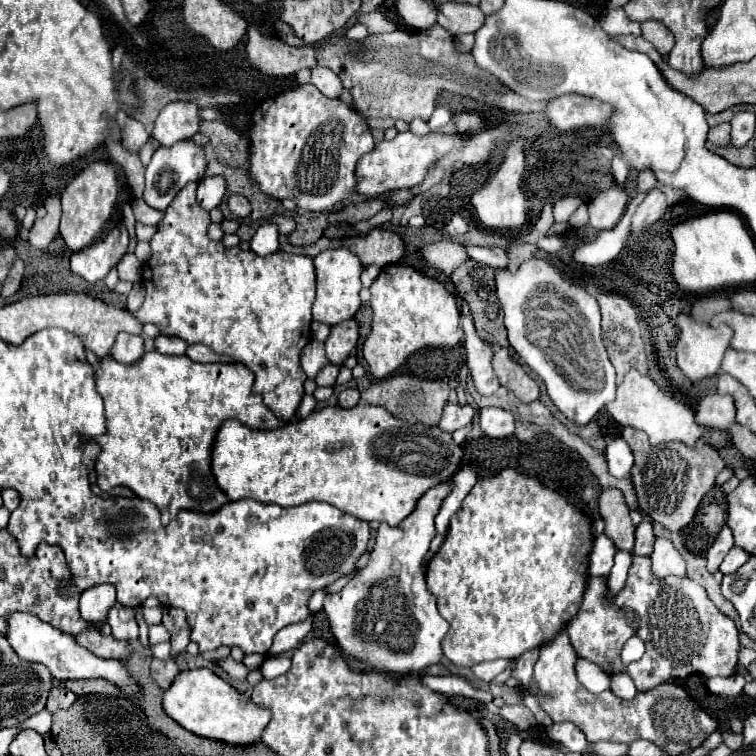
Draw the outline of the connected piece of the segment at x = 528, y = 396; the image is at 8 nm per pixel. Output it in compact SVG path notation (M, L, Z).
M489 344L489 346L493 348L493 370L495 370L497 378L499 378L499 384L505 386L511 394L515 394L521 402L525 402L525 404L535 402L535 400L539 398L539 386L537 386L537 382L535 382L517 362L513 362L513 360L509 358L507 350L503 350L503 348L499 348L499 346L493 346L493 344Z

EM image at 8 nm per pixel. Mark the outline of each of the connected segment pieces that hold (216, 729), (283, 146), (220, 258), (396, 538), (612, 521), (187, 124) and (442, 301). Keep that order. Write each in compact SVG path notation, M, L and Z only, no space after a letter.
M209 668L183 670L181 674L177 674L173 686L163 692L163 710L179 726L197 736L243 746L257 742L261 738L261 730L271 718L269 710L255 706L247 696L239 694L233 686L229 686Z
M299 84L293 90L267 98L261 106L261 118L249 128L249 164L247 176L259 192L275 200L293 200L299 208L311 212L327 212L337 202L355 192L355 168L361 156L375 148L369 124L359 110L349 108L343 100L323 96L313 84Z
M189 182L179 190L175 200L165 210L165 218L159 224L157 234L151 240L151 258L143 266L142 279L146 290L143 306L133 312L141 324L153 322L165 336L185 340L189 346L205 344L219 356L229 356L255 374L255 390L263 396L265 406L275 418L289 422L303 396L305 372L301 370L299 356L311 342L311 304L315 298L315 266L313 258L305 254L273 252L257 256L255 252L243 252L241 248L225 248L221 242L211 242L205 236L209 226L209 212L201 210L195 202L197 184Z
M451 480L441 482L417 502L405 522L395 528L379 526L369 564L339 594L329 594L323 604L335 646L345 656L359 660L369 672L405 678L443 660L441 640L449 624L439 616L435 598L425 586L423 556L437 534L433 520L449 494Z
M603 488L599 494L599 514L605 520L605 534L615 542L617 548L633 550L635 526L629 518L627 502L617 488Z
M191 102L167 104L151 132L161 146L173 146L181 140L189 140L199 130L199 106Z
M391 264L371 284L373 324L363 344L363 358L373 378L381 380L395 372L407 356L423 348L455 348L463 342L459 308L455 296L435 278L417 272L413 266Z

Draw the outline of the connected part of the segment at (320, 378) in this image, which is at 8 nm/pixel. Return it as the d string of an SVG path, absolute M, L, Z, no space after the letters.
M329 364L329 366L325 366L323 370L317 372L315 382L317 382L317 386L333 386L335 380L337 380L337 374L339 374L339 366Z

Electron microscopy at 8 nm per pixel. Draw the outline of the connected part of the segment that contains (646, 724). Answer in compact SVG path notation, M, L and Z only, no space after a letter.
M561 630L551 642L541 646L539 660L535 664L533 680L535 686L541 690L537 694L525 684L519 684L517 690L529 696L535 696L541 704L541 708L547 712L547 716L553 722L573 722L577 724L589 742L597 740L615 740L623 744L631 744L635 740L649 740L657 744L659 748L679 754L687 748L697 748L705 742L705 738L717 728L715 720L703 712L697 702L675 682L663 682L647 692L637 692L633 700L621 700L613 692L605 690L601 694L593 694L585 690L585 686L579 684L577 672L575 672L577 654L569 642L569 636L565 630Z

